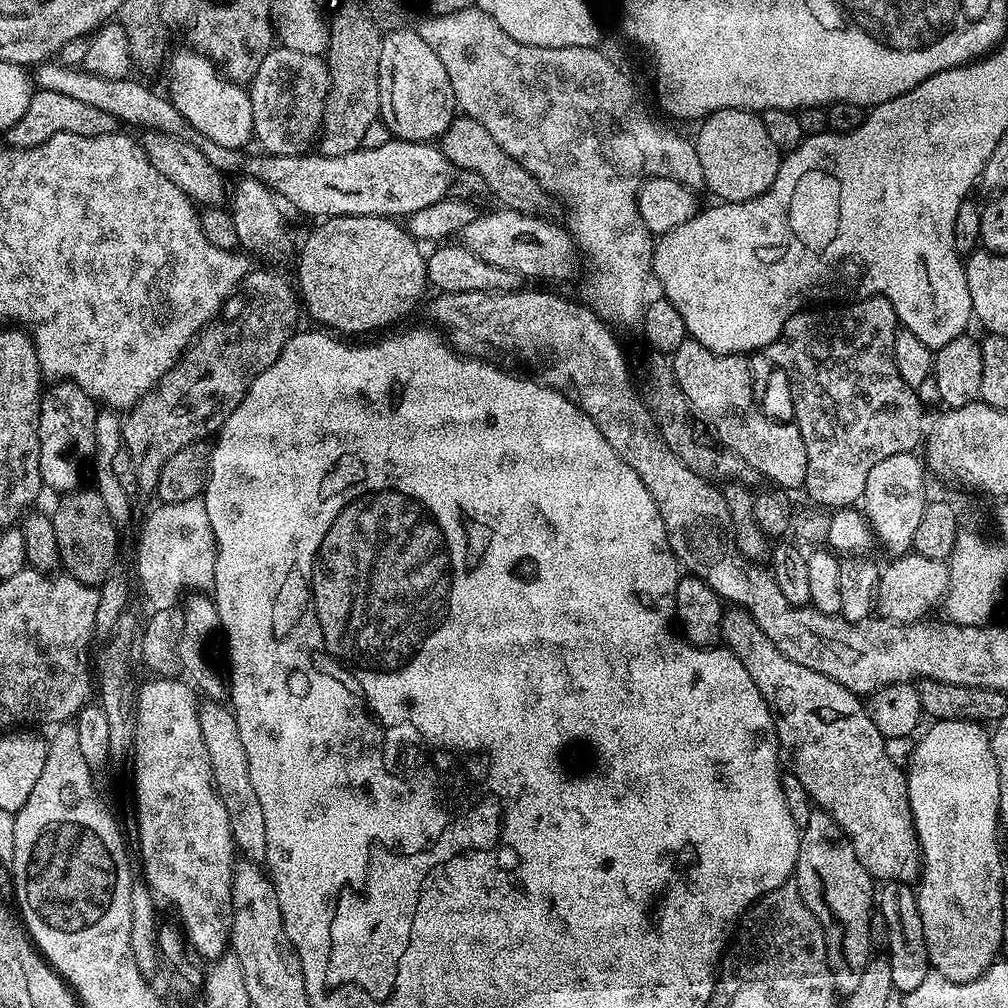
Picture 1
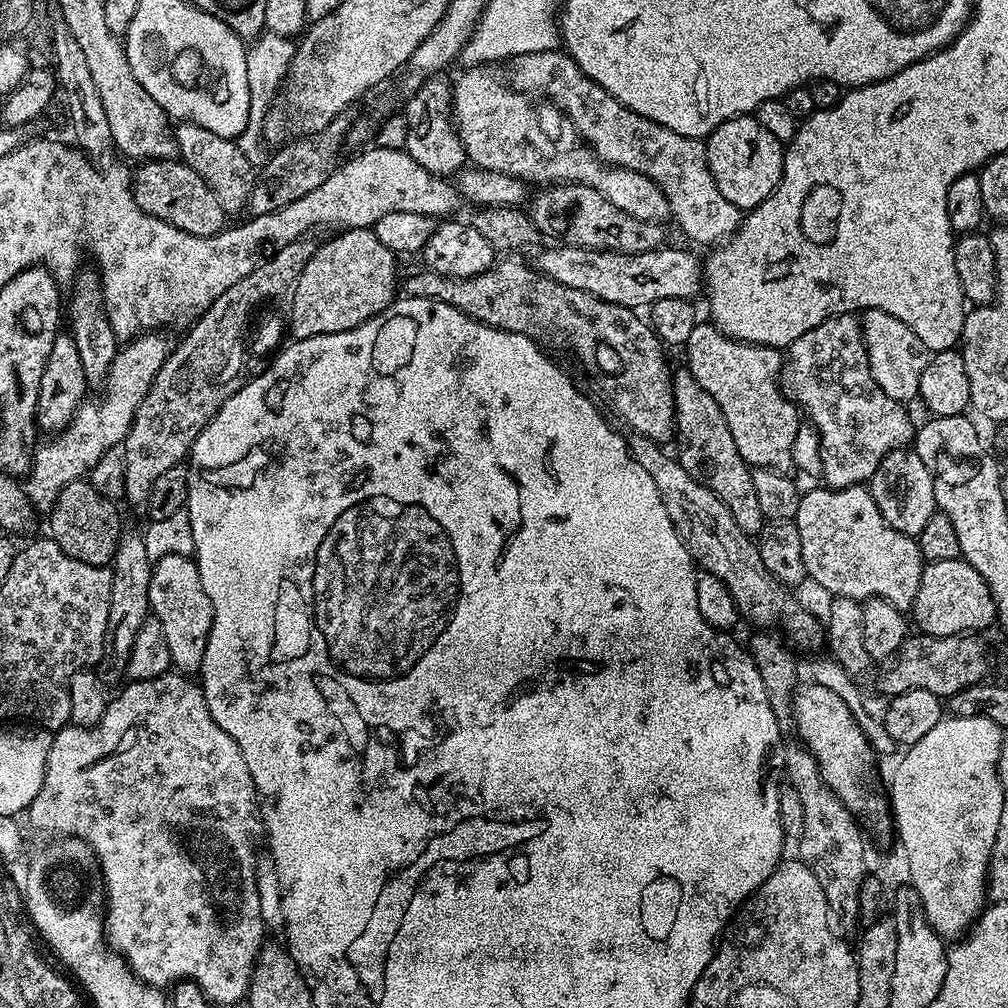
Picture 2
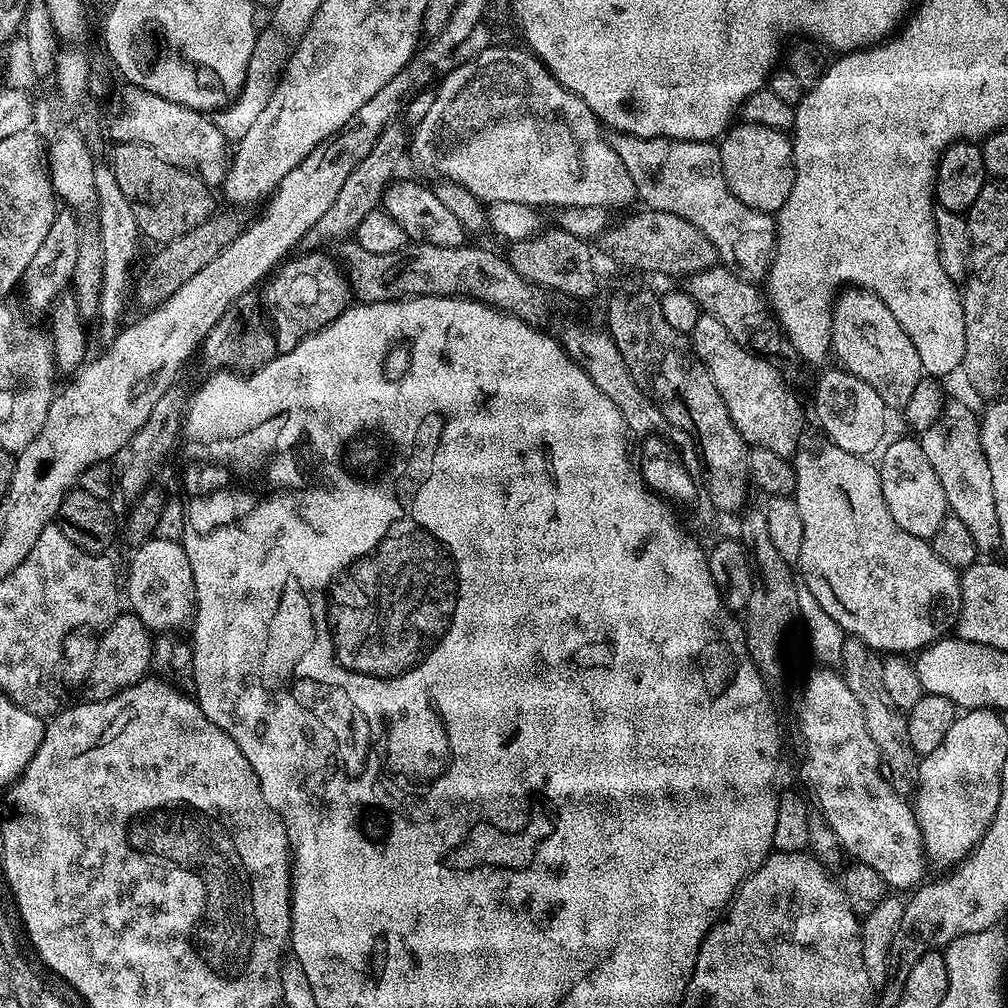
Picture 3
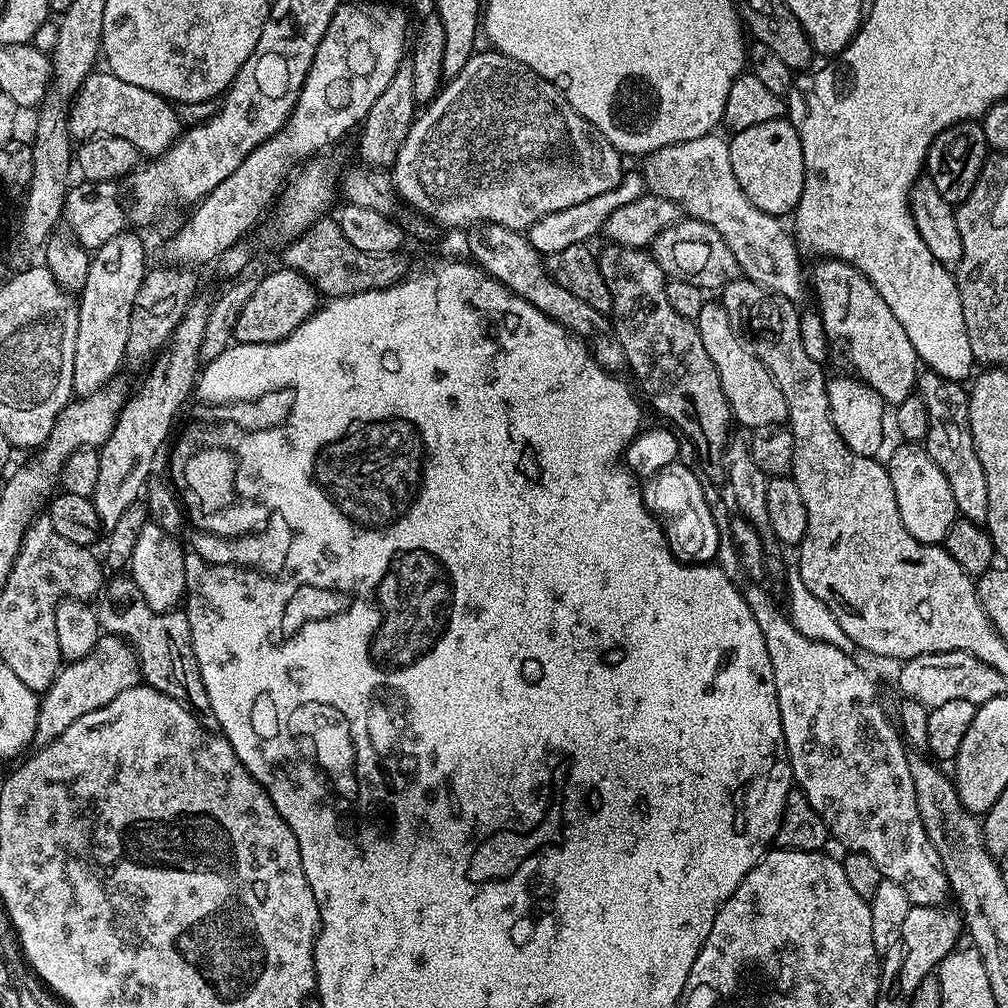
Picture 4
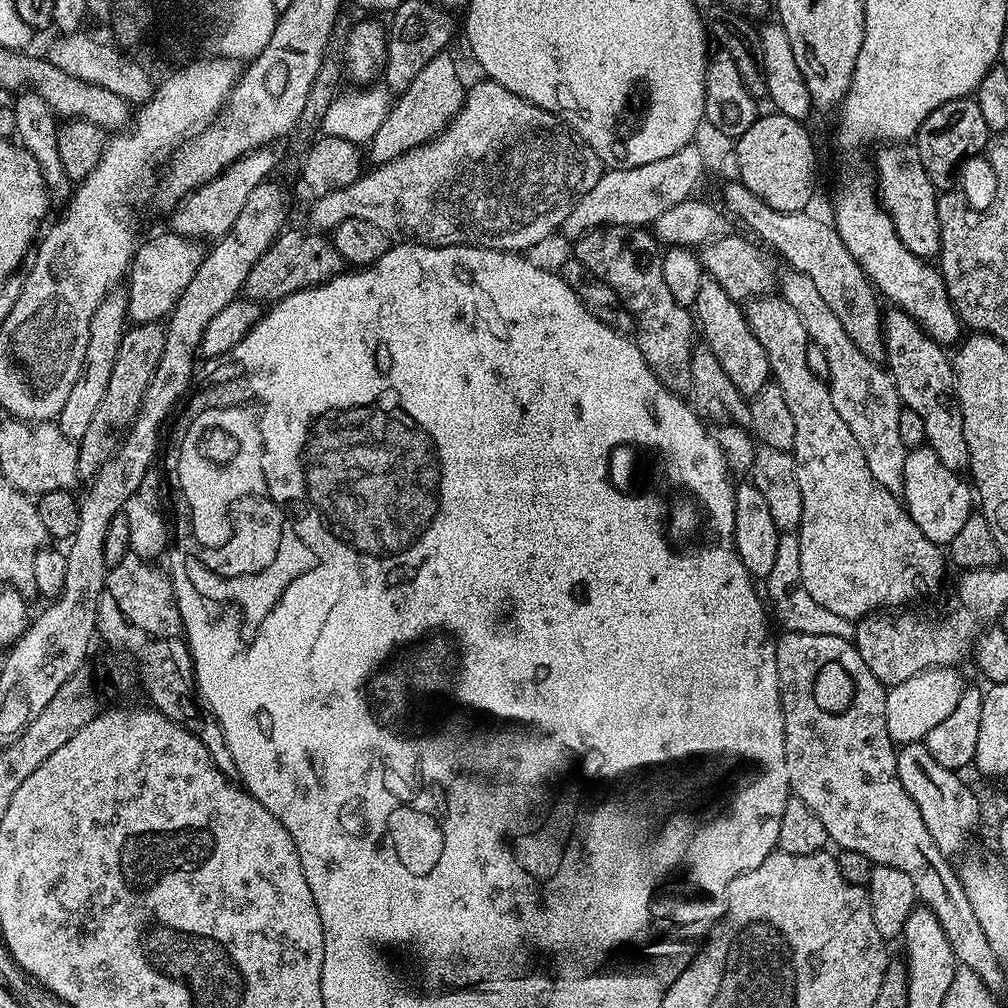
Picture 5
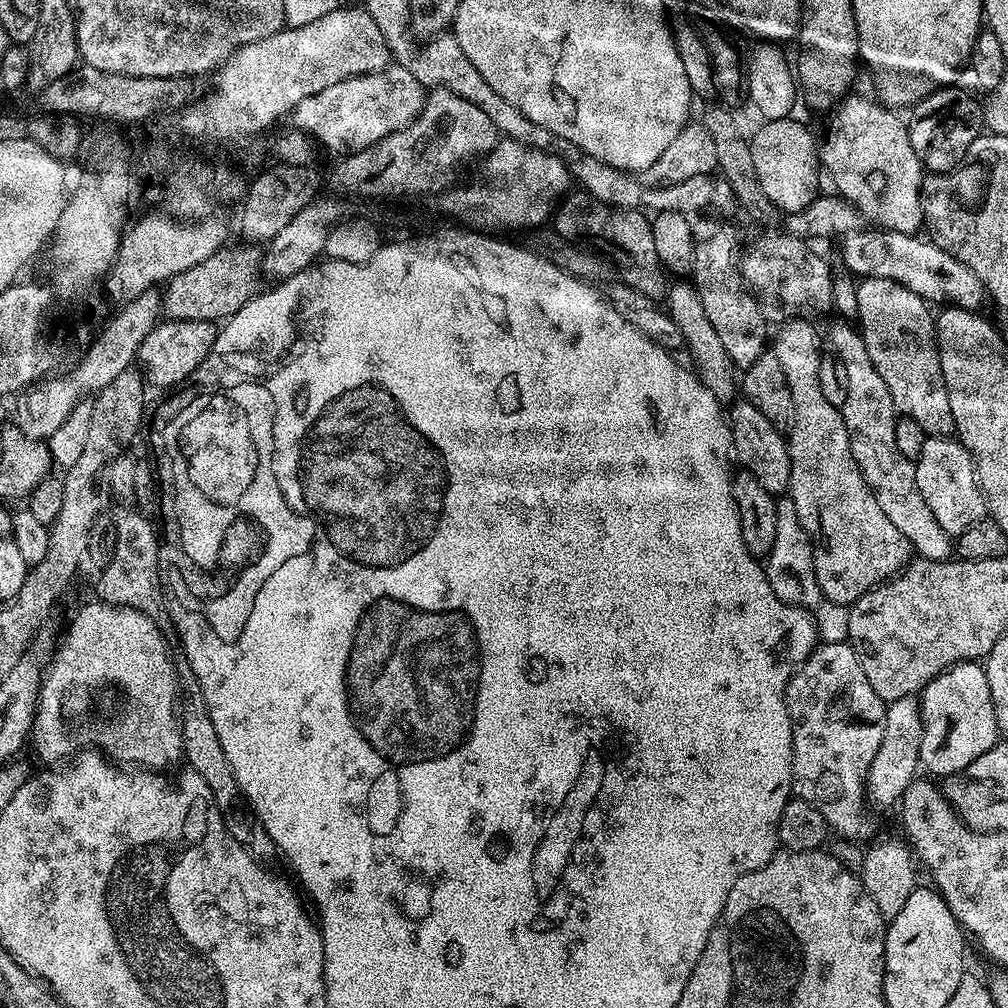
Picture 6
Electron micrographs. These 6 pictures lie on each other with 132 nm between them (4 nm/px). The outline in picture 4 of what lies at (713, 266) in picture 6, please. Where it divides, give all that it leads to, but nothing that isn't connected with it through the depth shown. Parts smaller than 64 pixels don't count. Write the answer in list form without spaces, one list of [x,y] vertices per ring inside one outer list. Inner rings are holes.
[[[706,302],[694,323],[702,337],[702,346],[706,346],[706,354],[710,354],[710,362],[714,362],[714,370],[718,370],[722,394],[732,411],[733,421],[747,430],[783,425],[788,419],[786,398],[782,398],[782,390],[778,390],[778,382],[774,382],[770,370],[766,370],[764,363],[752,353],[734,326],[730,326],[723,303]]]

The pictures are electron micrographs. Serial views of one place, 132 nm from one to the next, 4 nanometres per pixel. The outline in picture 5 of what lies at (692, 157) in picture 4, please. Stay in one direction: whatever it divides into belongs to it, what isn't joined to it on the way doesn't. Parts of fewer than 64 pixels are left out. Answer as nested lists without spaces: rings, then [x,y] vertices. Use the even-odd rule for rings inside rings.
[[[786,271],[778,280],[779,295],[790,306],[798,318],[802,318],[802,326],[806,326],[806,334],[813,345],[820,347],[824,360],[828,363],[826,380],[830,390],[830,398],[834,398],[834,410],[842,417],[842,422],[850,426],[850,434],[862,446],[862,454],[866,458],[866,466],[870,466],[870,474],[886,490],[900,494],[904,490],[904,467],[910,449],[898,438],[898,418],[900,417],[900,395],[894,386],[892,377],[877,361],[872,360],[846,334],[846,326],[838,322],[838,314],[826,306],[826,298],[818,294],[814,282],[806,278],[806,274]]]

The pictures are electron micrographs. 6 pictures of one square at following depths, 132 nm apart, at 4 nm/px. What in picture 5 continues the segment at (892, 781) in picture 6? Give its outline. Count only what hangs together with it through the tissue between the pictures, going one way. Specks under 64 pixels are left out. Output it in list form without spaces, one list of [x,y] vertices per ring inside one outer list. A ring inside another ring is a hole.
[[[955,667],[927,668],[914,674],[914,678],[906,678],[906,682],[898,682],[887,689],[886,730],[893,745],[923,741],[938,722],[943,722],[954,711],[966,687],[966,681],[956,671]]]

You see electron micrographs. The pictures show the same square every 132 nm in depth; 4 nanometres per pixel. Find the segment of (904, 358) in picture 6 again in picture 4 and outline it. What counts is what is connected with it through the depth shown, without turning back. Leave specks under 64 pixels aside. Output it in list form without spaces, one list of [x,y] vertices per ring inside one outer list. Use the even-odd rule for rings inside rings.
[[[921,371],[918,376],[918,394],[928,407],[928,433],[922,447],[934,458],[934,466],[946,474],[954,494],[956,511],[961,517],[981,526],[987,525],[990,498],[986,494],[986,470],[978,462],[974,438],[970,434],[968,392],[963,383],[942,378],[936,372]]]

